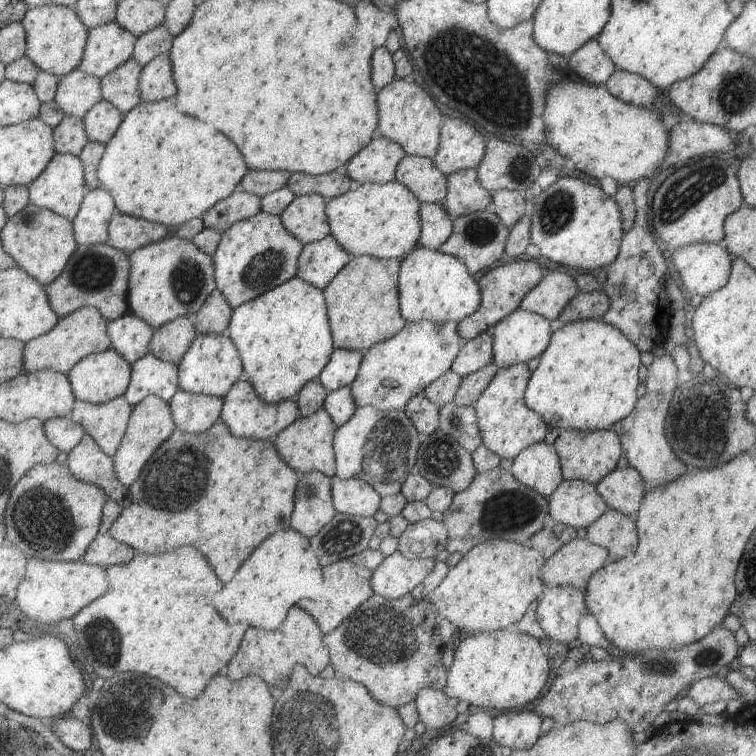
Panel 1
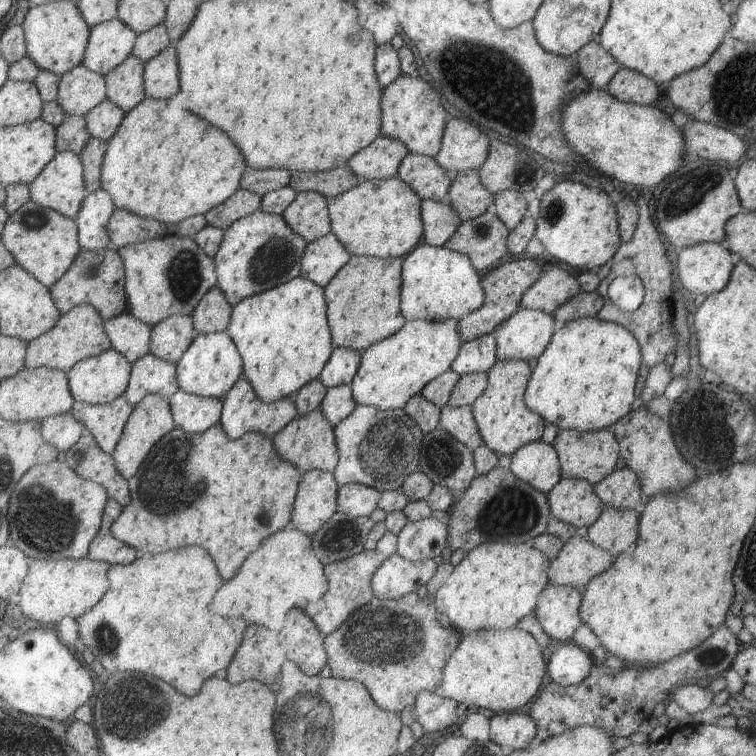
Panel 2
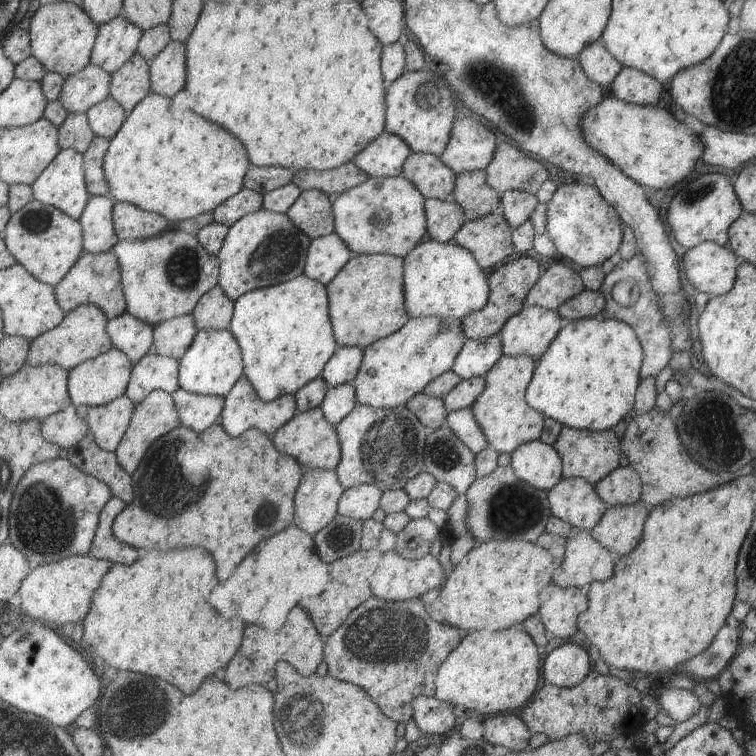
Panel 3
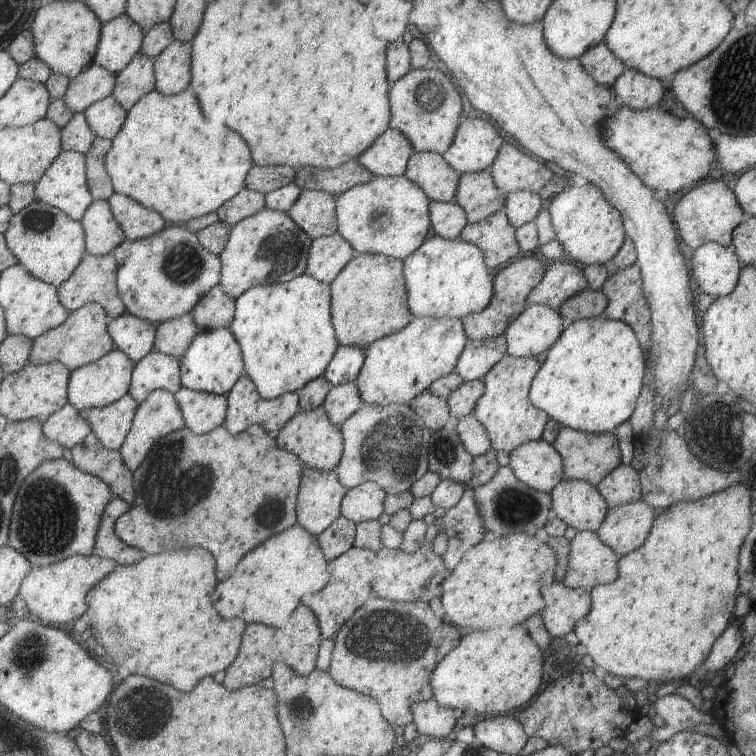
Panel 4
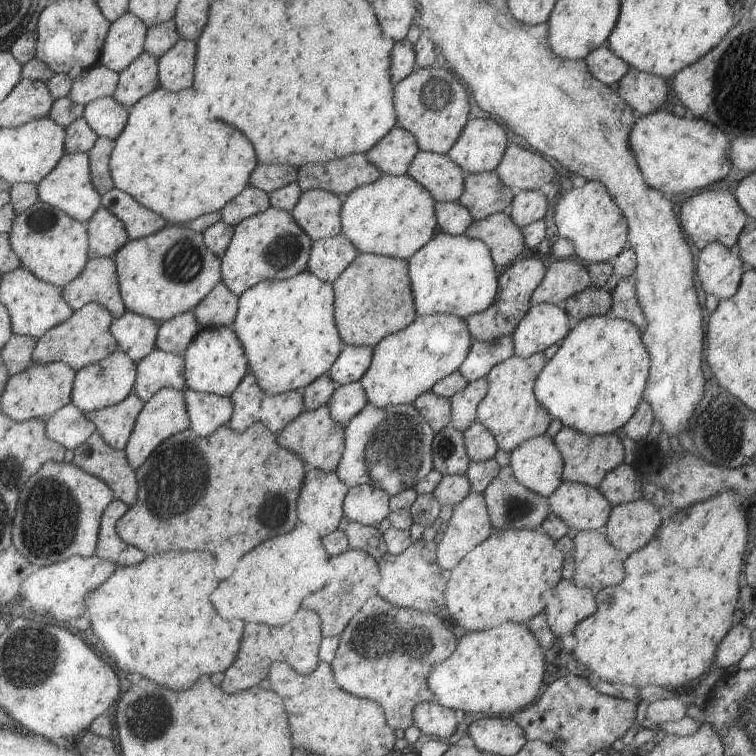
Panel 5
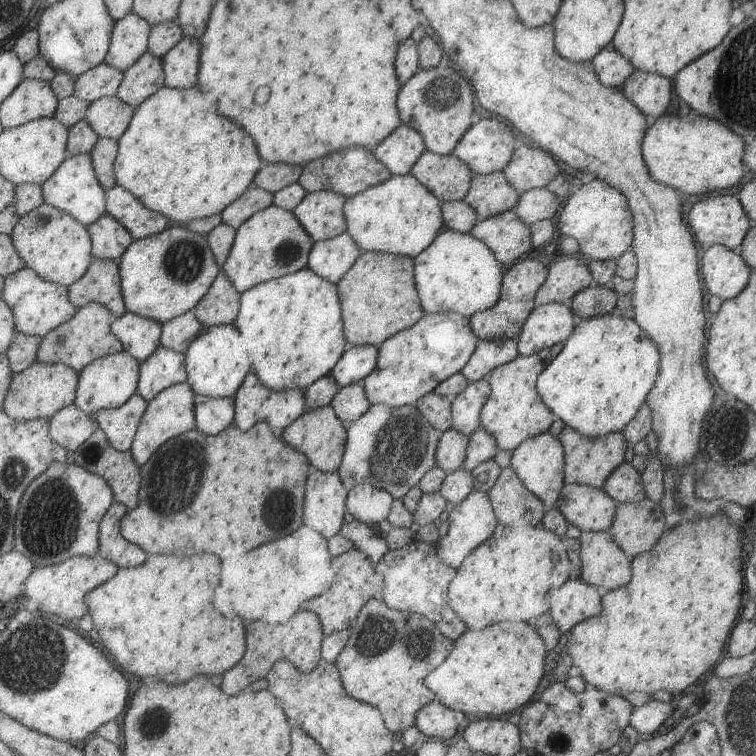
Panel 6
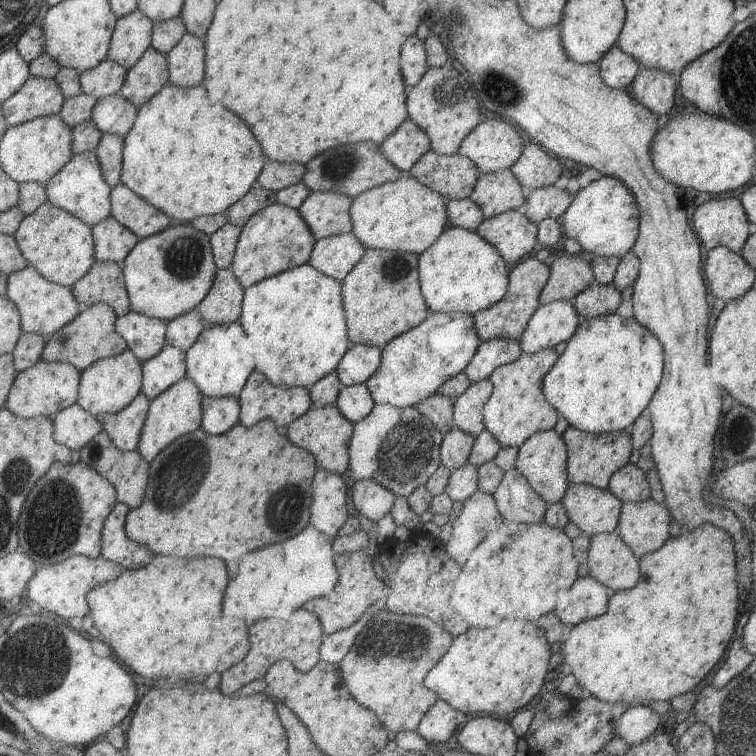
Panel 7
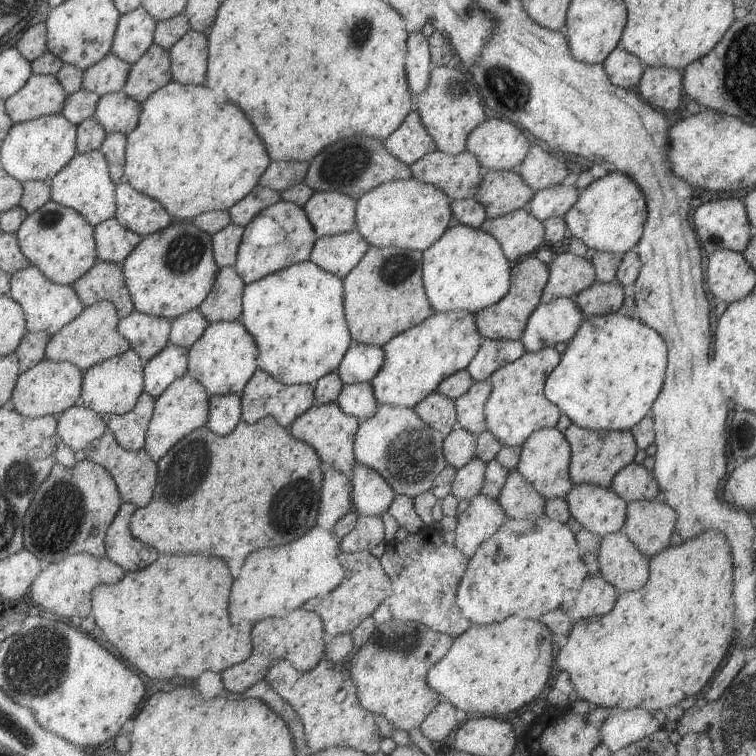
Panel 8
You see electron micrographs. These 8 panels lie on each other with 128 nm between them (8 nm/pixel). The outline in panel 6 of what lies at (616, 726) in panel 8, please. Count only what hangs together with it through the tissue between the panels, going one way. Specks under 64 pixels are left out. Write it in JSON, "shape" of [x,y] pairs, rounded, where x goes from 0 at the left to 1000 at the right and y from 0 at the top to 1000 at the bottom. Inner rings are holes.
{"shape":[[[856,927],[847,935],[836,938],[831,959],[840,963],[847,976],[866,971],[869,962],[877,959],[882,948],[892,947],[893,935],[890,929]]]}

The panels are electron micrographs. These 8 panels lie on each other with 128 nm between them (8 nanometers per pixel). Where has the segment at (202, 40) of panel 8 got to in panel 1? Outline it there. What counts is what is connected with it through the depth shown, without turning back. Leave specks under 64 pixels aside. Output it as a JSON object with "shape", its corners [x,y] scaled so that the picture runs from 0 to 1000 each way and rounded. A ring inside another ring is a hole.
{"shape":[[[222,70],[204,74],[185,93],[183,118],[187,134],[212,134],[230,127],[233,114]]]}

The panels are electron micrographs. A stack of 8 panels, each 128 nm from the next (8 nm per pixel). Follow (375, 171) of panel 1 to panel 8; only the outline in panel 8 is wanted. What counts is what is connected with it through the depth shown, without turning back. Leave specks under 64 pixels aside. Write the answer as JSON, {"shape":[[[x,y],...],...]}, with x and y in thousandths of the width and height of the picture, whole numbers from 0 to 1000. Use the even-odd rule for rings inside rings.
{"shape":[[[548,146],[536,153],[525,172],[508,183],[505,189],[515,204],[538,220],[577,197],[573,184],[560,169]]]}

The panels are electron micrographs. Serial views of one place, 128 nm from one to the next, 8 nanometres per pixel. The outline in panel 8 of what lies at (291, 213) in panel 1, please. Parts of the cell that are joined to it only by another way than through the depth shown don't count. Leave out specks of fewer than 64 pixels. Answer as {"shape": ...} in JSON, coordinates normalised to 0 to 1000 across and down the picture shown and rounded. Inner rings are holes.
{"shape":[[[446,253],[415,254],[399,276],[421,313],[454,310],[471,302],[471,265]]]}

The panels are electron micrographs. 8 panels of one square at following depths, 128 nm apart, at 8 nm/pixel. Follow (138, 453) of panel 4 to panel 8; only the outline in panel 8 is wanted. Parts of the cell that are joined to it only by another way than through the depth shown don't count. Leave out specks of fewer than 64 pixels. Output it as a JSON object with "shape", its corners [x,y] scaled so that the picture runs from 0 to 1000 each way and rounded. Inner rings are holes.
{"shape":[[[245,493],[222,508],[204,528],[204,541],[196,558],[189,593],[202,611],[208,611],[241,577],[270,563],[274,556],[275,526],[269,511]]]}

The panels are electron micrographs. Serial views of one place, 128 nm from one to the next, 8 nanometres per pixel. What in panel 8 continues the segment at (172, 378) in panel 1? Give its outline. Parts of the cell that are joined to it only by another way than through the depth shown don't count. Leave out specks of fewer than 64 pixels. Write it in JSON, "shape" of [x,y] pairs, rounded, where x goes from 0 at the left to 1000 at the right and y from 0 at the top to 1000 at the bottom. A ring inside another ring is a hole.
{"shape":[[[221,455],[205,471],[201,471],[188,487],[189,516],[201,528],[206,528],[222,508],[246,493],[249,462]]]}

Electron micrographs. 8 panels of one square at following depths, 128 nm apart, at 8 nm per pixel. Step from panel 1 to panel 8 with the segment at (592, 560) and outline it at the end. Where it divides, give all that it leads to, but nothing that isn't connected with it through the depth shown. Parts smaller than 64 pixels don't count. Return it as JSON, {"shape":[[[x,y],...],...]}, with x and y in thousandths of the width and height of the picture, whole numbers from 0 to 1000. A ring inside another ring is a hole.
{"shape":[[[823,701],[794,710],[790,743],[792,747],[791,759],[798,763],[798,767],[812,775],[819,784],[843,780],[857,766],[857,737],[843,728],[843,724]]]}

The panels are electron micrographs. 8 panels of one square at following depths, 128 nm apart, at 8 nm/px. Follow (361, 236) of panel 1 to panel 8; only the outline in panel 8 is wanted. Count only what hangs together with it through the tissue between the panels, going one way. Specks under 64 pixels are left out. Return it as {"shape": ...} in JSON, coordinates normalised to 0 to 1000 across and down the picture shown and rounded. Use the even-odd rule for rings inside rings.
{"shape":[[[546,234],[532,239],[512,239],[471,265],[470,303],[487,324],[560,333],[591,303],[598,284],[595,266],[578,247],[554,241]]]}

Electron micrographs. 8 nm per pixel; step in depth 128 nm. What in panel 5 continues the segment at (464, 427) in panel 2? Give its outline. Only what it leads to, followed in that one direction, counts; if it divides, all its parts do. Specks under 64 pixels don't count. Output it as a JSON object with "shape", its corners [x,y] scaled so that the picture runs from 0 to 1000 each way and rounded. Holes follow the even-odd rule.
{"shape":[[[628,554],[611,571],[618,603],[623,610],[640,610],[648,607],[659,597],[655,581],[647,569]]]}

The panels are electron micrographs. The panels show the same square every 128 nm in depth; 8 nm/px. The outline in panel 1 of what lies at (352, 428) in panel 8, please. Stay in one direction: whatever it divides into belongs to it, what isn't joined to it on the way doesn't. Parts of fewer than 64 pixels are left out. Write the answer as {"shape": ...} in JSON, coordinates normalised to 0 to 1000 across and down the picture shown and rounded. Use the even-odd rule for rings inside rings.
{"shape":[[[425,538],[409,550],[394,550],[382,563],[361,577],[360,585],[370,604],[393,626],[419,623],[438,632],[444,623],[439,591],[439,577],[444,565],[435,548]]]}

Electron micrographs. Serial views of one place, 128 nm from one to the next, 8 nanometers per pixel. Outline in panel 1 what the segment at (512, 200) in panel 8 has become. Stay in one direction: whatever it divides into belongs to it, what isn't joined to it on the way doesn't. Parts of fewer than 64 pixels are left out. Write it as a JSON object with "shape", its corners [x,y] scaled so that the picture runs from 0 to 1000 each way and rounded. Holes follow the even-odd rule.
{"shape":[[[607,224],[590,233],[590,258],[583,271],[597,291],[639,279],[649,265],[649,255],[631,241],[628,224]]]}

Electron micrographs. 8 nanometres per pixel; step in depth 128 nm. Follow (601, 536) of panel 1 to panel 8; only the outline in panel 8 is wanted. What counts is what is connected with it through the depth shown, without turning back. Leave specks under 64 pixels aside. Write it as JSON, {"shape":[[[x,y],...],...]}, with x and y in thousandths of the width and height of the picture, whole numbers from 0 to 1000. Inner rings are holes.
{"shape":[[[829,663],[823,702],[849,734],[860,737],[885,722],[893,683],[880,664]]]}

